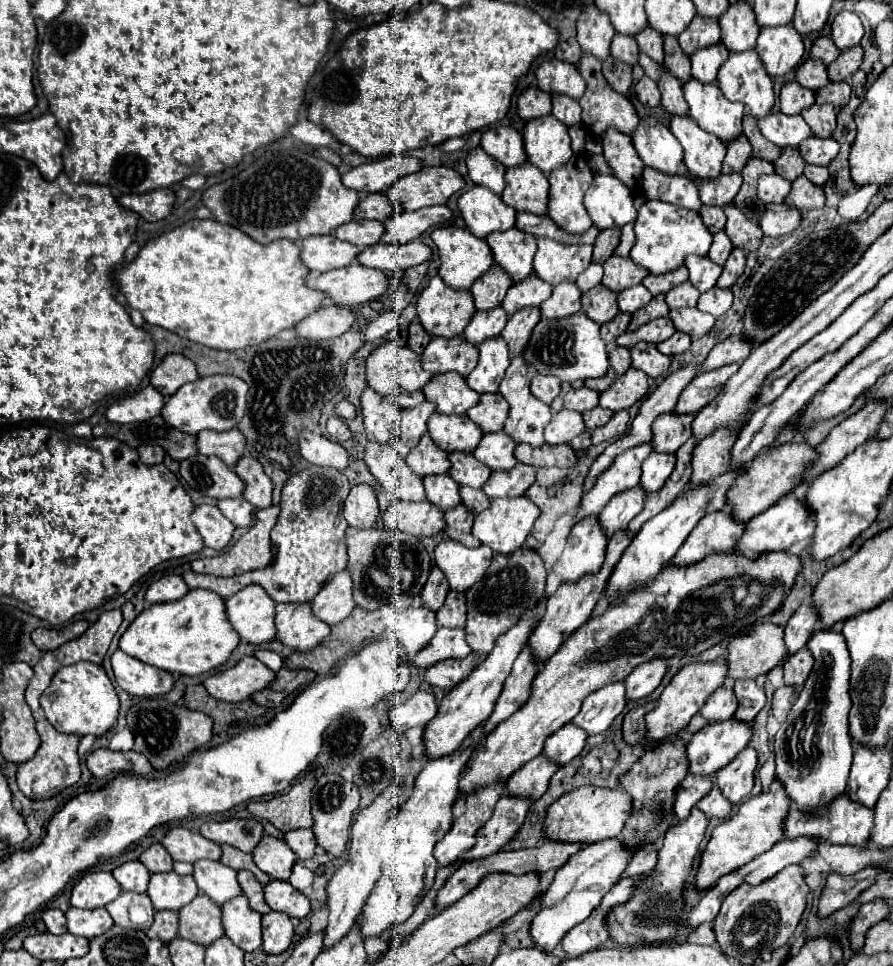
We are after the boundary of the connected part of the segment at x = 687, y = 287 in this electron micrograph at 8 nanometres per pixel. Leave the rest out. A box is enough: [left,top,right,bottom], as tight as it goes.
[665,281,699,309]

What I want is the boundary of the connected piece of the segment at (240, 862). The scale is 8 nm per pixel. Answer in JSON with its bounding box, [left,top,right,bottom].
[221,845,269,885]

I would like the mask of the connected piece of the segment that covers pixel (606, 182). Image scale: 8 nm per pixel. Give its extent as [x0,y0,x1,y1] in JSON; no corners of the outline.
[585,175,637,229]

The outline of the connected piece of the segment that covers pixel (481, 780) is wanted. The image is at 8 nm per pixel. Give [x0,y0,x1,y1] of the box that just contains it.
[463,511,801,793]

